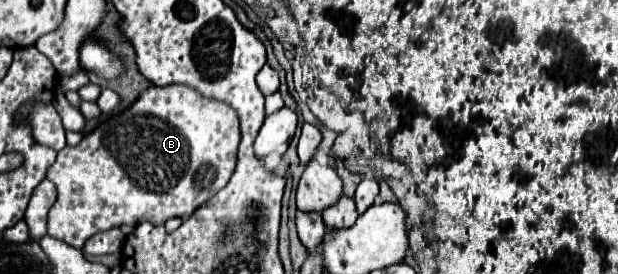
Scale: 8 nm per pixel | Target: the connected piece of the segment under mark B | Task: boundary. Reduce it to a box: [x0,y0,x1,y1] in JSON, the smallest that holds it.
[46,85,240,249]

